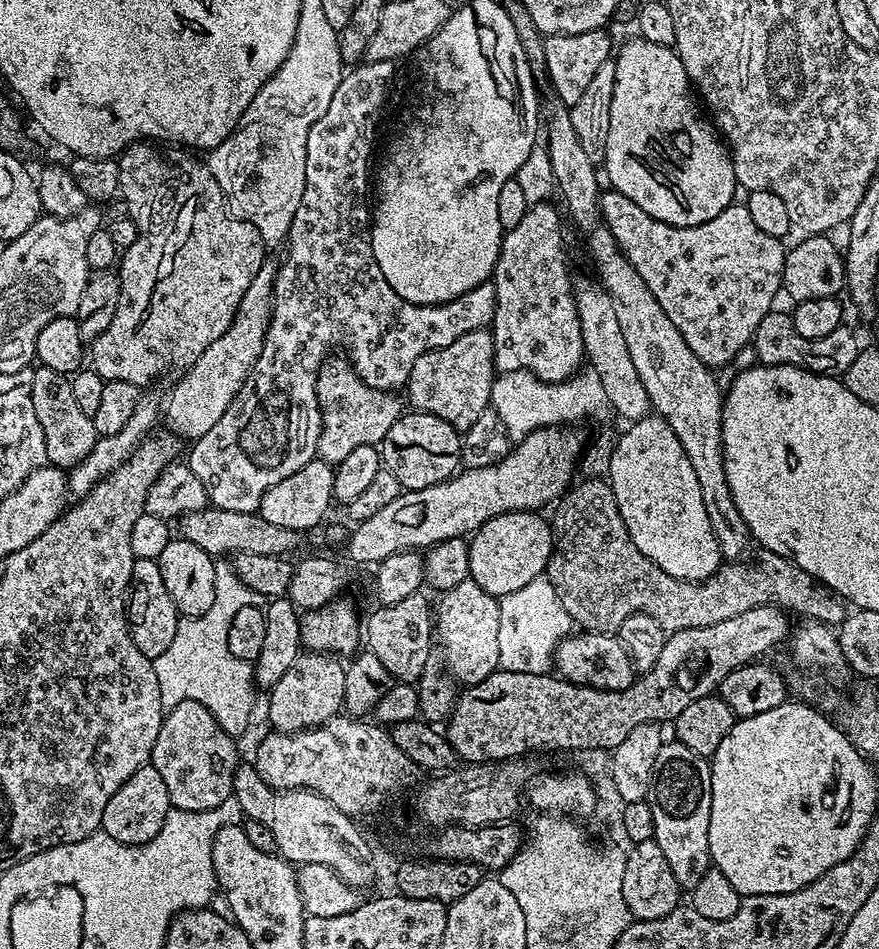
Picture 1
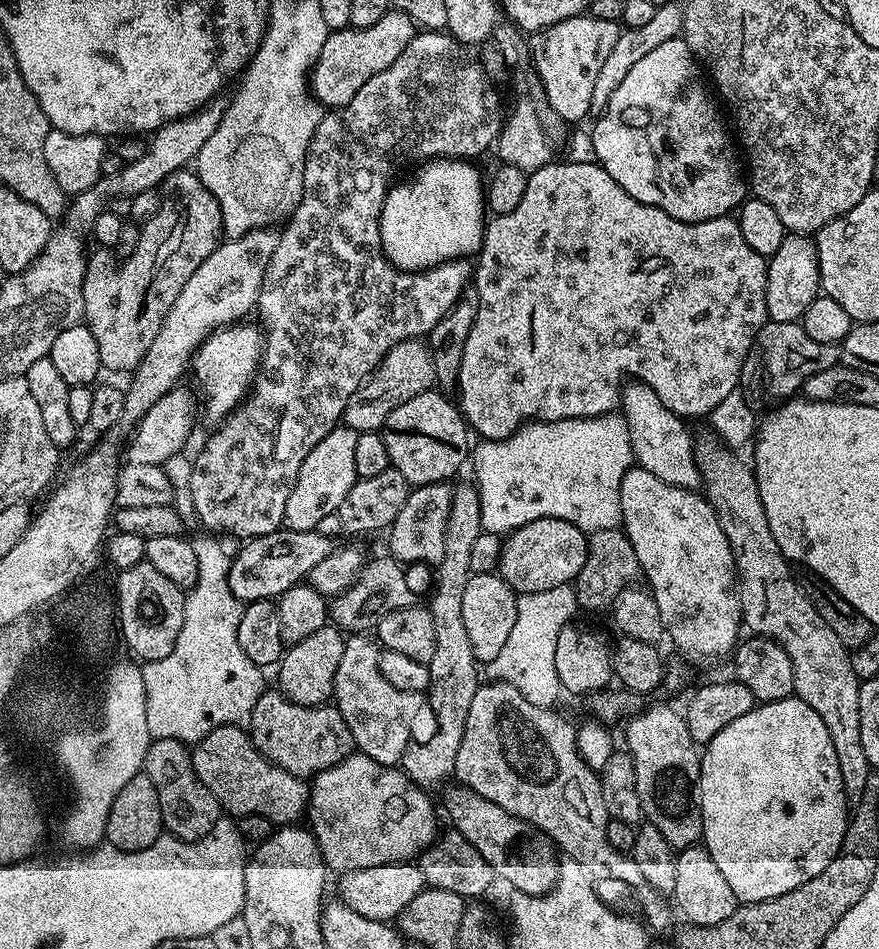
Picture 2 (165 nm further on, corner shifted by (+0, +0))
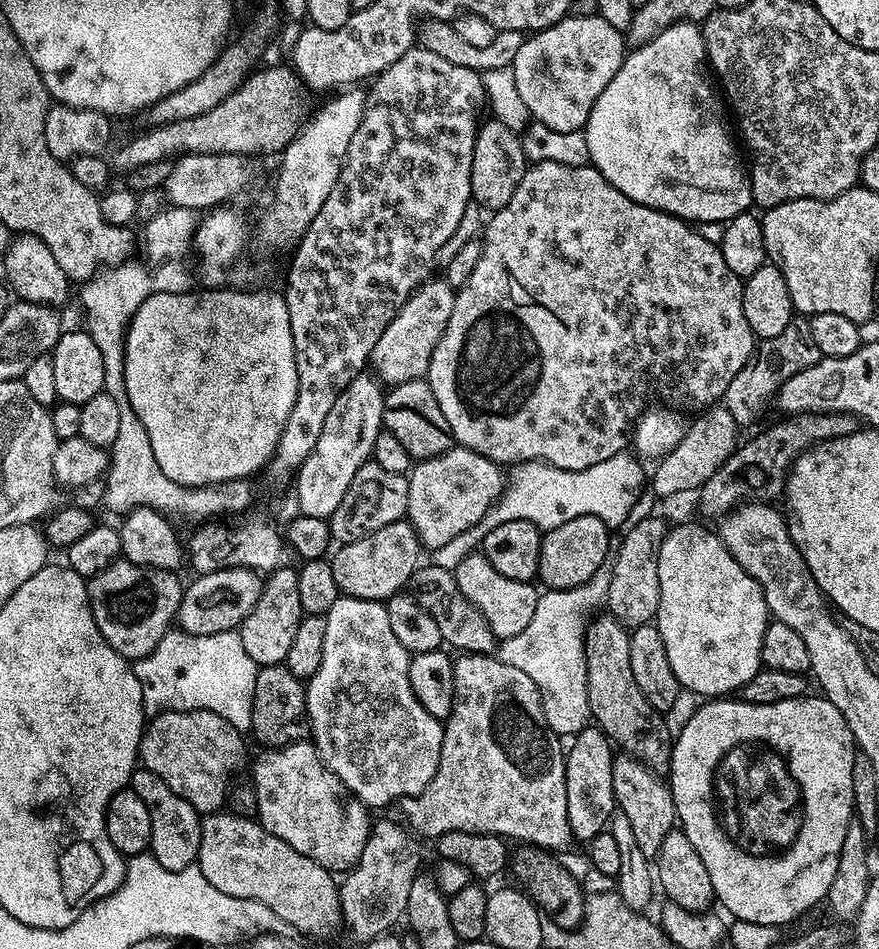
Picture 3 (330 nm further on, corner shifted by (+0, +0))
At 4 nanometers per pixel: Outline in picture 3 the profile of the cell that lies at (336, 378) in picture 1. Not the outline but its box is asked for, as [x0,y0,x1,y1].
[370,278,456,386]

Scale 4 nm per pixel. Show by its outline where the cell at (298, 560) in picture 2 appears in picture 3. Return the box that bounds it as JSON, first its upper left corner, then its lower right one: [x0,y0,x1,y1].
[178,568,264,634]

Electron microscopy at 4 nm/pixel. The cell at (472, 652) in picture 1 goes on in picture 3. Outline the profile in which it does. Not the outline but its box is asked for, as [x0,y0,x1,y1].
[454,551,540,641]

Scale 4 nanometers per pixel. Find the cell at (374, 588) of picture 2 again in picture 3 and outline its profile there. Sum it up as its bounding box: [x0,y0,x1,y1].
[407,562,498,654]

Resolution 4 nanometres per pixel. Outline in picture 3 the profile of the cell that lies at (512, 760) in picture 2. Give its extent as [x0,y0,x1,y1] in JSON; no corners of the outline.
[412,654,574,850]

